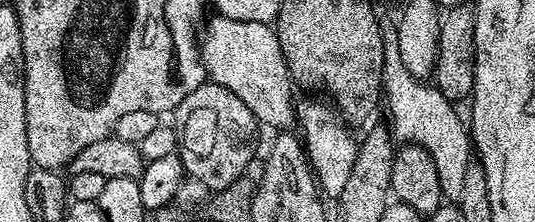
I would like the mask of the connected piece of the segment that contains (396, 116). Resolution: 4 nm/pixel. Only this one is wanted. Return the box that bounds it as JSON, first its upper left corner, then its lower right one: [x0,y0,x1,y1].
[379,17,473,198]

